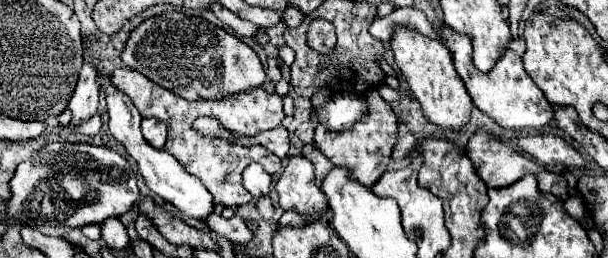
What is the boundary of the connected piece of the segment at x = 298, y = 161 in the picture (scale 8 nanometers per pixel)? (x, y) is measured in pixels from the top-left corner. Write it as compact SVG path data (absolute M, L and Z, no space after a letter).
M302 155L290 157L276 183L276 191L280 195L280 207L306 217L306 223L314 223L328 213L326 195L314 183L314 167Z

